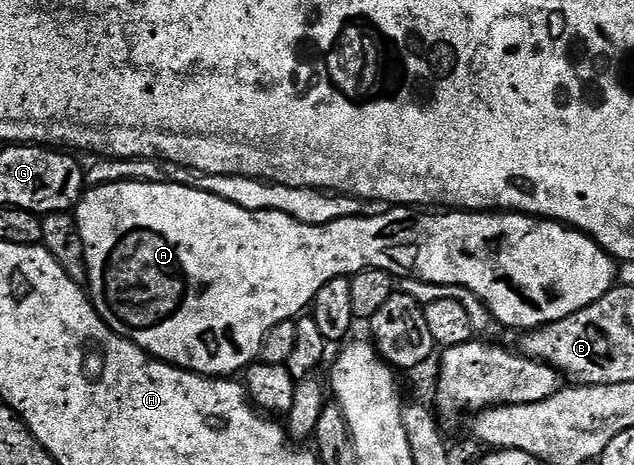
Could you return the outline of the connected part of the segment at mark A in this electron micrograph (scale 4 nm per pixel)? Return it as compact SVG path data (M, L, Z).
M124 180L122 182L105 182L101 186L91 186L79 200L79 205L75 207L73 213L79 231L81 232L81 240L85 244L85 260L87 261L87 277L89 279L89 297L95 303L96 312L105 320L105 324L113 332L117 332L123 338L129 339L131 342L137 343L146 354L150 354L152 358L160 358L162 362L167 362L171 366L179 366L182 370L192 370L194 374L206 374L208 376L235 376L238 372L246 371L247 367L252 365L259 358L261 352L261 344L265 340L265 336L269 332L269 328L273 328L282 322L290 322L298 319L314 303L317 292L321 292L321 288L325 288L325 284L329 284L329 280L337 280L338 278L350 278L351 275L367 270L369 268L377 268L384 270L396 276L404 274L407 278L415 278L419 282L430 282L433 286L441 286L450 288L450 286L464 286L471 294L476 294L481 301L487 305L487 310L500 322L503 326L508 326L511 330L519 330L518 332L526 332L536 330L542 326L553 324L557 320L565 320L565 316L573 316L577 312L581 312L581 308L589 308L589 304L593 304L597 300L601 300L601 296L605 296L605 292L609 292L612 286L617 282L617 262L612 258L606 250L603 250L598 244L592 240L588 234L582 234L580 230L576 230L569 226L564 226L562 222L553 222L545 218L537 218L530 214L520 214L518 212L420 212L415 208L391 208L388 214L375 214L372 218L368 216L356 216L354 218L342 218L341 220L333 220L329 224L321 224L320 226L310 226L309 224L301 224L297 220L293 220L293 216L285 216L285 212L273 212L272 210L250 210L249 208L241 208L237 204L233 204L229 200L225 200L221 196L213 196L209 192L201 192L192 186L182 186L170 180L160 180L158 182L132 182Z

